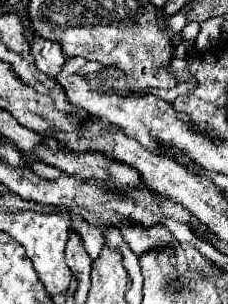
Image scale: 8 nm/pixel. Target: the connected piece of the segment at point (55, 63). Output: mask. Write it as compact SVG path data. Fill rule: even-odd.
M35 35L31 37L31 55L35 59L35 65L41 73L53 77L61 71L61 65L65 61L63 57L63 51L61 51L61 45L53 43L53 41L47 41L43 39L41 35Z

